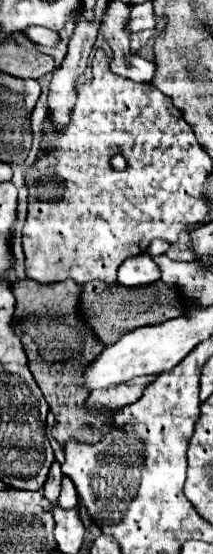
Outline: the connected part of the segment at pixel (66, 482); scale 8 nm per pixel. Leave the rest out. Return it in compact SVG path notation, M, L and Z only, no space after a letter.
M63 476L63 480L61 480L61 496L59 496L59 500L57 500L57 504L61 506L61 508L75 508L79 502L77 502L77 494L75 494L75 486L73 486L73 482L71 482L71 478L65 478Z

